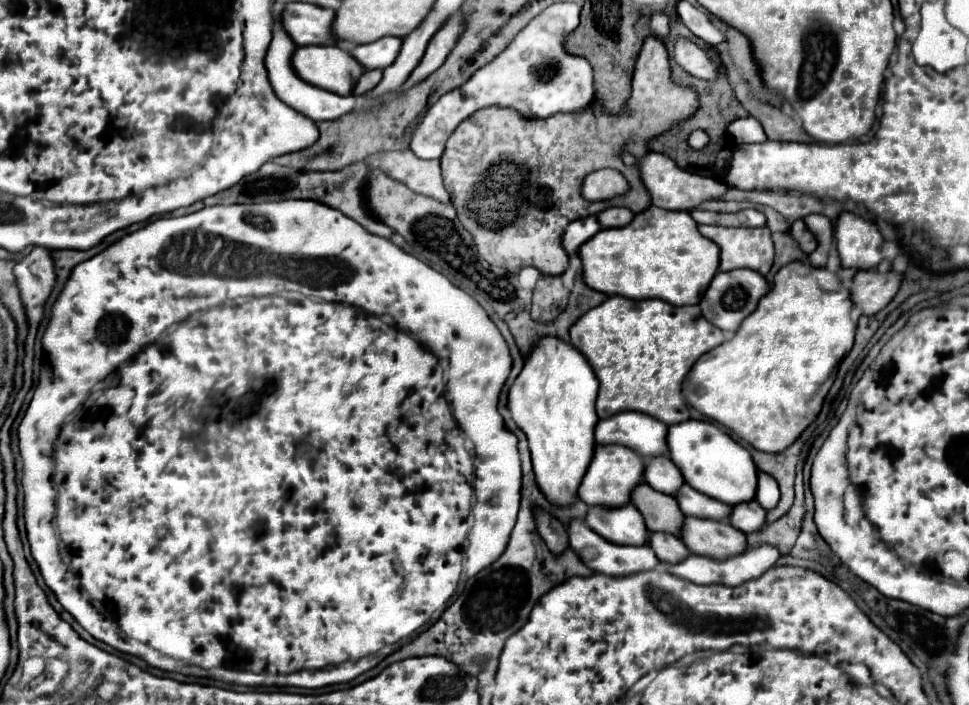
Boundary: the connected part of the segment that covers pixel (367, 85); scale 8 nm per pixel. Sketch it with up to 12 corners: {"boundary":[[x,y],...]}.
{"boundary":[[366,70],[354,96],[366,94],[380,82],[382,70]]}

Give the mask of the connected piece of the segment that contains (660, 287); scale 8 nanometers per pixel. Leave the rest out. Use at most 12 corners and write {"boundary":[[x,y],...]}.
{"boundary":[[648,206],[578,256],[584,282],[698,304],[720,246],[688,212]]}

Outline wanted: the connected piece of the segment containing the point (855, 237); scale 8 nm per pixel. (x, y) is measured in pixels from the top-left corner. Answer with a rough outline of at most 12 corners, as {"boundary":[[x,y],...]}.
{"boundary":[[842,212],[836,250],[842,268],[872,270],[898,256],[870,220]]}

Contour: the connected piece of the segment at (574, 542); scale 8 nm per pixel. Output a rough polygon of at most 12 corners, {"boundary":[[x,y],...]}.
{"boundary":[[582,520],[570,546],[590,570],[622,578],[660,564],[650,546],[618,546]]}

